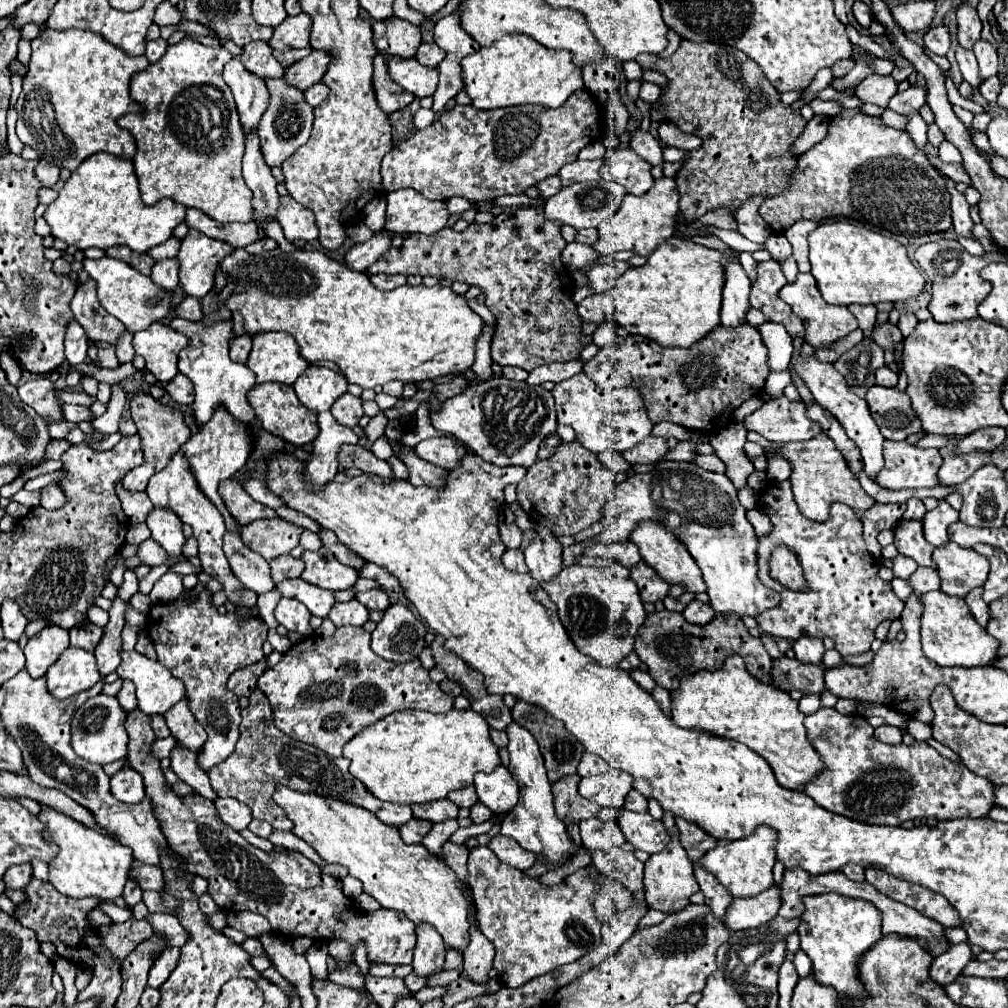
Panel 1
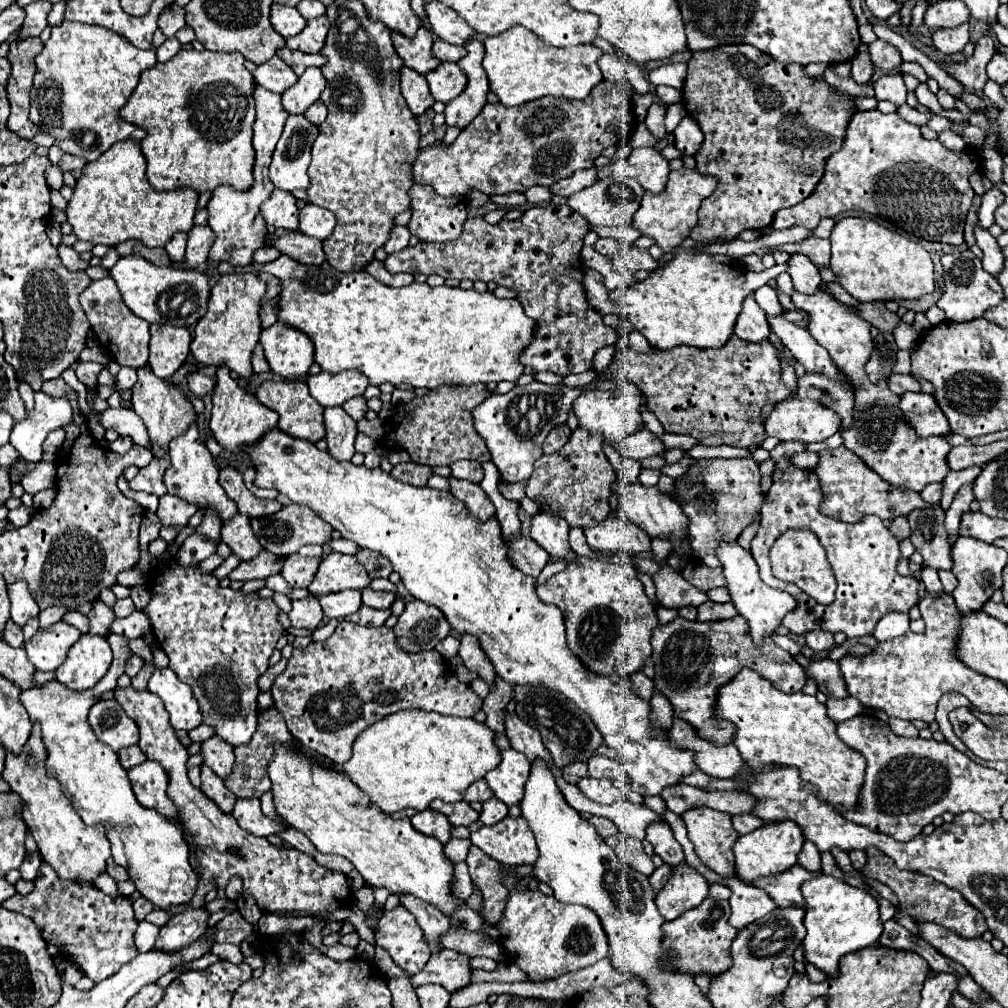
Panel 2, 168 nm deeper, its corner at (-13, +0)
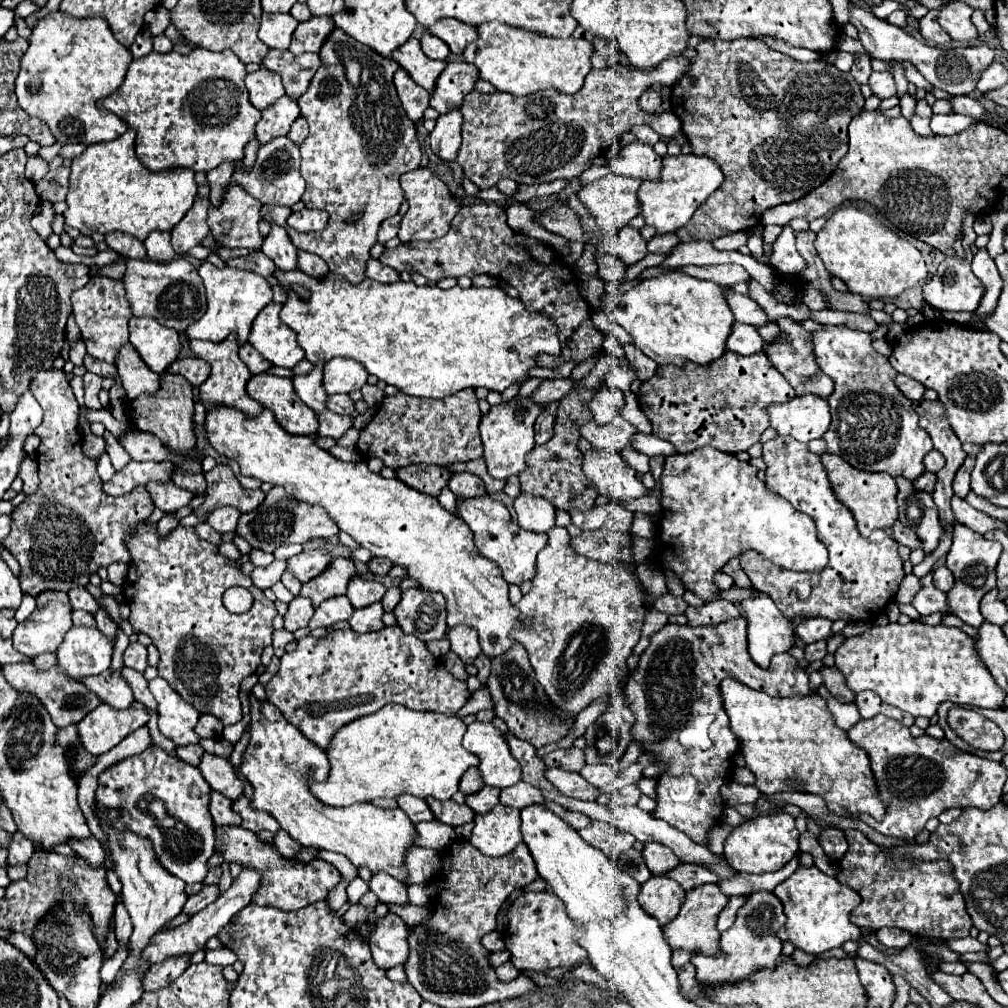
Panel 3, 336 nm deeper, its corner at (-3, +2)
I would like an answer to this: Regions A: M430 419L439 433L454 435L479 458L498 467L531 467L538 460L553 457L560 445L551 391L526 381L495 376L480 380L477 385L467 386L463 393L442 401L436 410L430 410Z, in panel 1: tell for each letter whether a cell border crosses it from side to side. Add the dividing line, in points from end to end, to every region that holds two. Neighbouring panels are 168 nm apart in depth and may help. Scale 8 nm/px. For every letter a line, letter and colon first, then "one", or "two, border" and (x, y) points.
A: two, border (555, 432), (549, 434), (539, 444), (536, 453), (537, 460)

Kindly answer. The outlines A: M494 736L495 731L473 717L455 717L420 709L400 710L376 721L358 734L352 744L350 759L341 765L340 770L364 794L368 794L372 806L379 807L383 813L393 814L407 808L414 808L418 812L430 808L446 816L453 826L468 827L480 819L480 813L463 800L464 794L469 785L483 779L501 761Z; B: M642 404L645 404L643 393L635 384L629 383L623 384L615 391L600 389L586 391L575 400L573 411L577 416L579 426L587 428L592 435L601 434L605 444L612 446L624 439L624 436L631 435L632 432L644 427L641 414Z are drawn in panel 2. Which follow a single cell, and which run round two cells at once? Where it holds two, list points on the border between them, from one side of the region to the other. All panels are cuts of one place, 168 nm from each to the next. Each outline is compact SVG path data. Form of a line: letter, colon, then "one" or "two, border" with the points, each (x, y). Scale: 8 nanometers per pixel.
A: two, border (462, 800), (448, 802), (436, 798), (429, 807)
B: one

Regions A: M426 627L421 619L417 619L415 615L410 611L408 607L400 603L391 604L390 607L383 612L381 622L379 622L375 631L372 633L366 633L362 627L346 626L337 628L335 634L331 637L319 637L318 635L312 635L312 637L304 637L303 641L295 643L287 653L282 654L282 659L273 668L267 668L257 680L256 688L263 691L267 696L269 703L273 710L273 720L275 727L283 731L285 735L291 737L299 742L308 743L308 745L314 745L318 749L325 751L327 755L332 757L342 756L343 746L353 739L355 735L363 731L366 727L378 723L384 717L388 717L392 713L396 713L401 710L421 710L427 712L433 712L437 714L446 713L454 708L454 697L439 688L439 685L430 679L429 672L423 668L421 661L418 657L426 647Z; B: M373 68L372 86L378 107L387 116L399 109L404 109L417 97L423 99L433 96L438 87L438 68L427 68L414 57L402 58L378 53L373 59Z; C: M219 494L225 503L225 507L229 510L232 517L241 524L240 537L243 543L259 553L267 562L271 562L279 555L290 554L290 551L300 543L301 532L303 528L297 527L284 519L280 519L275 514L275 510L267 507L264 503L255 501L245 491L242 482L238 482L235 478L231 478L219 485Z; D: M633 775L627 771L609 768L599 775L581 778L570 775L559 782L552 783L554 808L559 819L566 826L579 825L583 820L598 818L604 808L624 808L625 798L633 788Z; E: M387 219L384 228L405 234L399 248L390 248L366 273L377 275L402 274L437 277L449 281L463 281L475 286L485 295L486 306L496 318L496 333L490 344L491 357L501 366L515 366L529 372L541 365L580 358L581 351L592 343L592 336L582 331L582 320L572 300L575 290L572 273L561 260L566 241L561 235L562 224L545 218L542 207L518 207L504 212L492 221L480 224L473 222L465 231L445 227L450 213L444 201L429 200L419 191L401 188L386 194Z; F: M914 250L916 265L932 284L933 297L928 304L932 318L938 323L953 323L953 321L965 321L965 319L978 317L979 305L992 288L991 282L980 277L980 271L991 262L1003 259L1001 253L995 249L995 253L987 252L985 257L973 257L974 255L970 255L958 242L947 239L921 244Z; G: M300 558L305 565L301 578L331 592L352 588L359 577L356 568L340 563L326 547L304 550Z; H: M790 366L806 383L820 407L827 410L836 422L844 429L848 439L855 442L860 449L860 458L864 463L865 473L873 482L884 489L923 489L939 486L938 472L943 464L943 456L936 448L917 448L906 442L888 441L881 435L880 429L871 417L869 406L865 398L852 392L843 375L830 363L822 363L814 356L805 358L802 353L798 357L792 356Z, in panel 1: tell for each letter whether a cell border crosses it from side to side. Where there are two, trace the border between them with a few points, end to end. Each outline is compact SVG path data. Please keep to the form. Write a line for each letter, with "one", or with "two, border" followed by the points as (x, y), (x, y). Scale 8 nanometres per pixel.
A: two, border (371, 633), (370, 648), (380, 657), (393, 662), (406, 662), (413, 658), (417, 659)
B: two, border (386, 56), (386, 68), (390, 77), (416, 97)
C: two, border (276, 517), (257, 518), (242, 526)
D: two, border (581, 778), (578, 782), (578, 792), (588, 800), (592, 800), (604, 807)
E: two, border (444, 226), (432, 234), (408, 233), (406, 235)
F: one
G: one
H: two, border (886, 440), (882, 444), (884, 463), (877, 475), (876, 481)

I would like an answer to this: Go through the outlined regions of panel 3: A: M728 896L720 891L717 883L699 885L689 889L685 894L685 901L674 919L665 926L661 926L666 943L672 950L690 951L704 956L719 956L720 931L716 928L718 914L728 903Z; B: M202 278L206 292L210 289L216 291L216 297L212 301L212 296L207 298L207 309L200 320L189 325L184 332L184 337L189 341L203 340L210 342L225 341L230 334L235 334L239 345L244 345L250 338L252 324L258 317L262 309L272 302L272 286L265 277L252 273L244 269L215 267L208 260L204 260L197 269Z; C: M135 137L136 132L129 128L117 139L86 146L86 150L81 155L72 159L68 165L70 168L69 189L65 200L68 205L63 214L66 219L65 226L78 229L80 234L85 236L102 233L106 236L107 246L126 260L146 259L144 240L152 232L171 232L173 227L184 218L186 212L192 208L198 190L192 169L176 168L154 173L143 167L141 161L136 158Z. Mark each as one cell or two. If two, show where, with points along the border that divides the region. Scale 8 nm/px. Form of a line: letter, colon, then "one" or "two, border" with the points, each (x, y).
A: one
B: one
C: two, border (106, 236), (111, 231), (120, 230), (135, 236), (142, 242)

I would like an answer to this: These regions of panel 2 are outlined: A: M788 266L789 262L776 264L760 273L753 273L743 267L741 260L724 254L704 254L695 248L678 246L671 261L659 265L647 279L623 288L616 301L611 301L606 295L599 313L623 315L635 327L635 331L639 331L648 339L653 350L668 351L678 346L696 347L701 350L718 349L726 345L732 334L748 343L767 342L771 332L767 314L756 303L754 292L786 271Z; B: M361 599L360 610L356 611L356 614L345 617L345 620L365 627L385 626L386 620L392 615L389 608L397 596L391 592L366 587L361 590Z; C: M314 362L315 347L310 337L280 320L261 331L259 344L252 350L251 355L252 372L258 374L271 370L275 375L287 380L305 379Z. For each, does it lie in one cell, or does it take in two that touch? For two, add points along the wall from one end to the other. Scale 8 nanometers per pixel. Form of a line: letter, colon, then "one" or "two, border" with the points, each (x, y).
A: two, border (753, 294), (751, 293), (743, 301), (740, 313), (736, 317), (733, 326), (733, 333)
B: two, border (362, 604), (372, 608), (388, 608)
C: two, border (258, 344), (262, 348), (270, 369)

